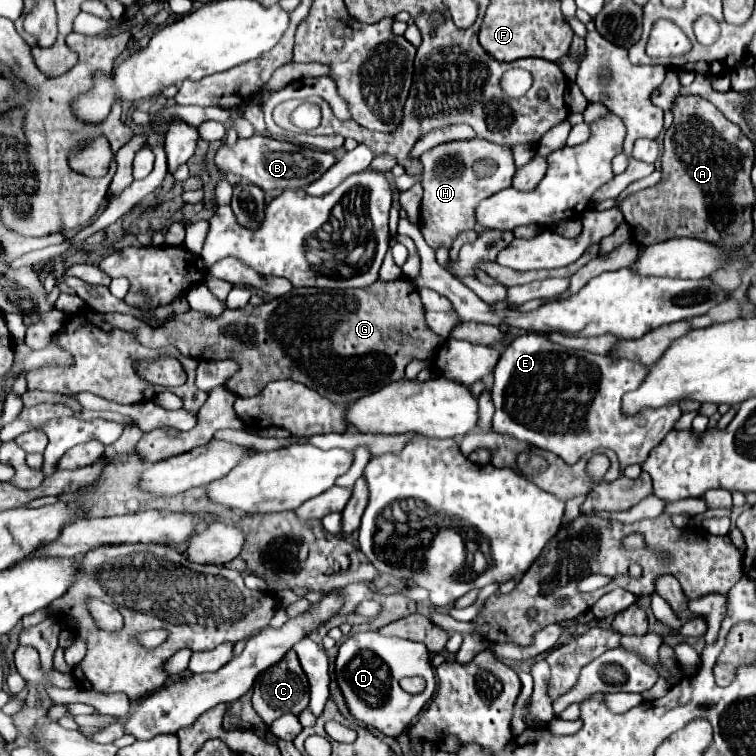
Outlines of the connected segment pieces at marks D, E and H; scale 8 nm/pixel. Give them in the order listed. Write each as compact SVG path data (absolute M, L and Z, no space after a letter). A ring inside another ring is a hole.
M361 631L347 637L335 659L335 673L353 717L389 737L397 737L407 729L435 691L435 671L431 667L427 647L401 637L385 637L379 631ZM403 675L421 675L427 683L423 693L411 695L403 691L399 687L399 679L403 679Z
M525 333L513 339L513 343L503 351L495 367L495 385L491 397L495 403L493 431L509 433L521 441L527 441L539 449L557 453L565 463L577 463L585 453L595 449L613 449L619 457L621 471L627 465L643 463L653 447L657 447L663 437L675 427L681 417L679 403L667 403L659 409L645 407L637 415L623 415L621 395L637 389L647 377L649 367L629 359L613 359L607 355L593 355L589 351L567 349L547 337L537 333Z
M475 137L467 141L449 141L443 145L437 145L429 151L425 151L419 157L423 165L423 203L421 203L421 215L419 215L419 229L425 237L425 241L431 247L439 245L451 245L453 239L465 231L475 227L475 209L479 203L491 195L495 195L501 189L511 187L511 179L515 173L515 161L513 161L513 147L503 147L499 143Z

